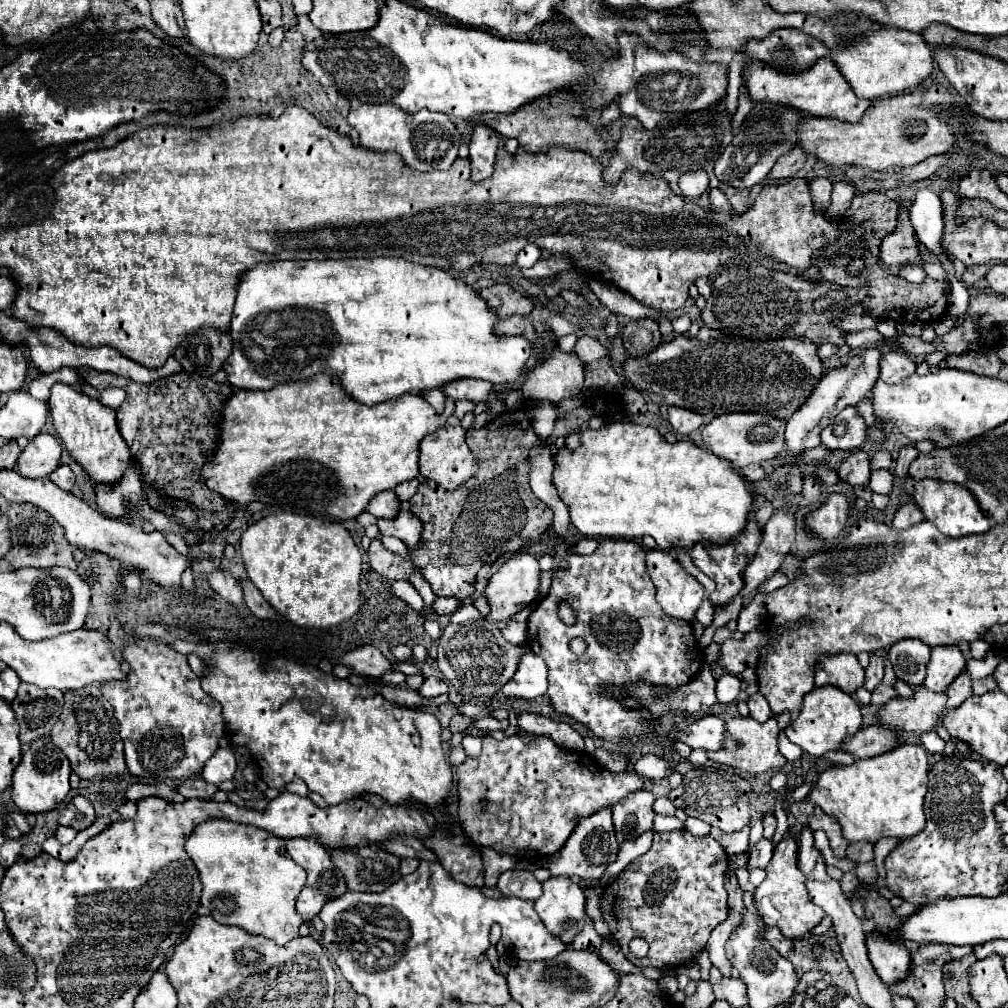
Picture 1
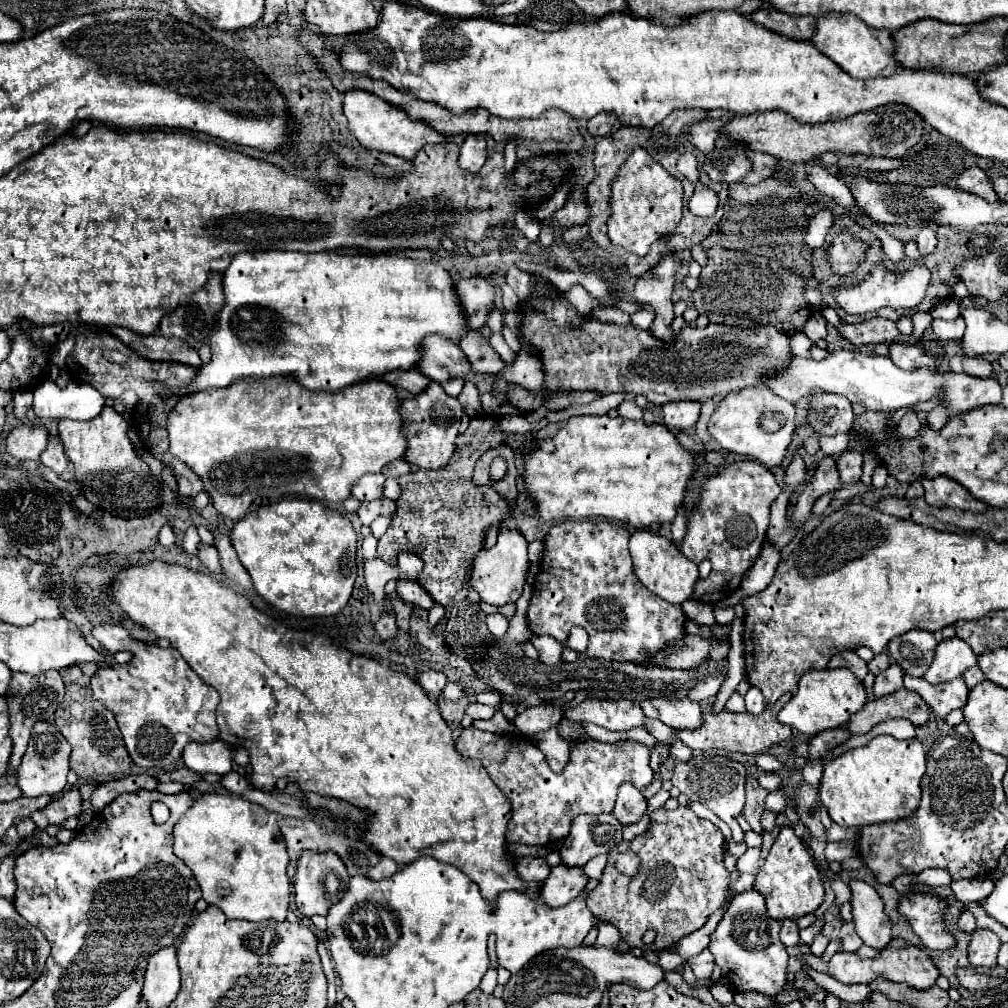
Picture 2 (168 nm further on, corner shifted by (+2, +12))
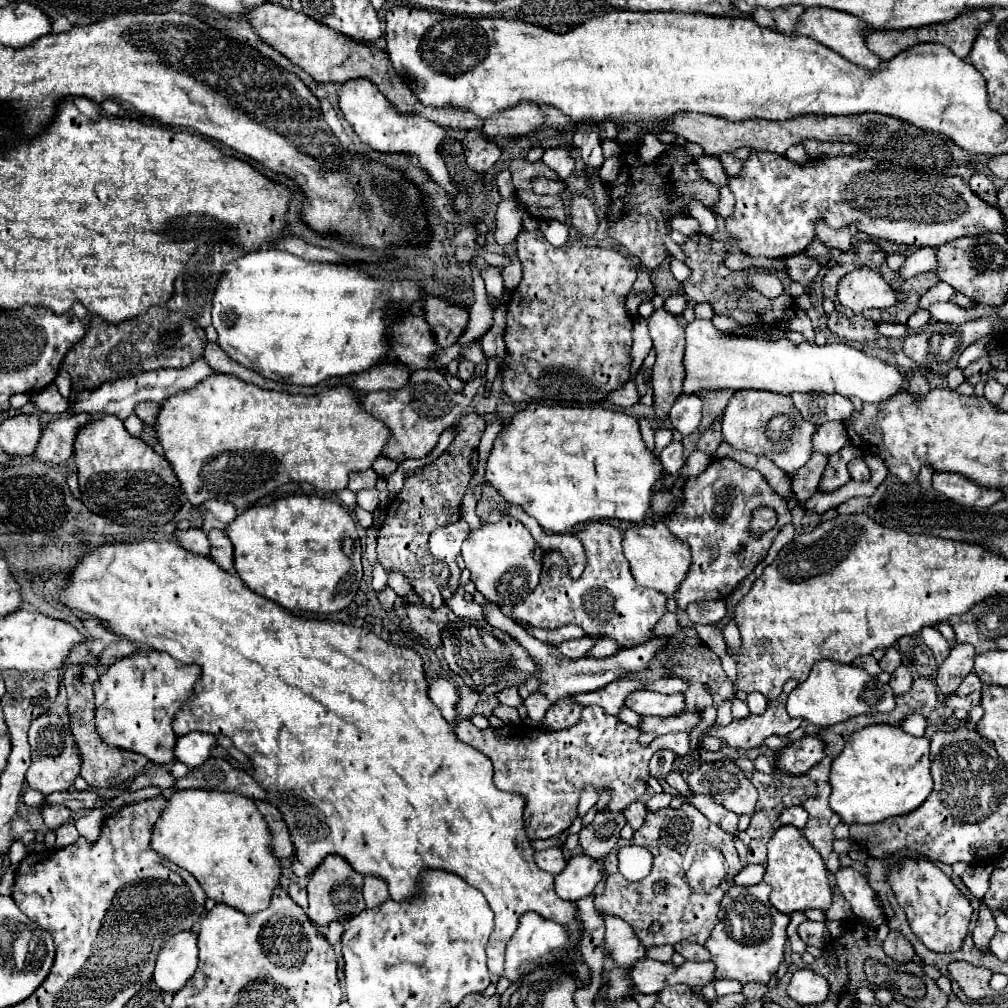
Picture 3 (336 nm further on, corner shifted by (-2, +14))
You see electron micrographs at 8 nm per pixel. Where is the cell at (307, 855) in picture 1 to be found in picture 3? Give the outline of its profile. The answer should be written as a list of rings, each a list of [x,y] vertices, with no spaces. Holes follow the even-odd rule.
[[[326,856],[322,860],[322,864],[318,866],[318,870],[314,874],[310,874],[308,878],[308,916],[312,922],[316,922],[318,926],[328,926],[330,922],[346,922],[352,916],[356,916],[356,912],[362,912],[364,906],[364,898],[362,898],[362,884],[364,878],[360,874],[356,874],[350,864],[340,858],[340,856]]]

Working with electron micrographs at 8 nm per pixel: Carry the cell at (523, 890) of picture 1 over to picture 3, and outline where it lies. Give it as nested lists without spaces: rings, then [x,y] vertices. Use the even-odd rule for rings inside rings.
[[[556,846],[550,850],[536,852],[536,864],[550,874],[560,874],[566,868],[566,856],[562,854],[562,848]]]

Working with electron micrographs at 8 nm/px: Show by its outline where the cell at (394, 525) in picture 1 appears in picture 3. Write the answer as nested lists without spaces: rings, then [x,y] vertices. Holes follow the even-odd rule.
[[[370,488],[370,490],[360,490],[358,494],[358,504],[368,510],[368,512],[374,512],[378,508],[378,490],[376,488]]]

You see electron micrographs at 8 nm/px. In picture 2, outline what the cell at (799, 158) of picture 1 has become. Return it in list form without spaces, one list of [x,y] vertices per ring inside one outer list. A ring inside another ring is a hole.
[[[748,152],[748,158],[752,158],[752,172],[744,176],[744,184],[758,184],[780,170],[780,160],[772,158],[770,154]]]

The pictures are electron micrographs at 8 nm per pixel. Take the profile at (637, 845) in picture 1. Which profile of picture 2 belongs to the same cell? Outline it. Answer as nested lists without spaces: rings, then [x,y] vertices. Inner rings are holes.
[[[660,790],[660,792],[656,792],[650,800],[648,800],[648,814],[652,816],[652,812],[654,810],[658,810],[658,808],[662,808],[664,806],[664,802],[670,798],[670,794],[666,792],[666,790]]]

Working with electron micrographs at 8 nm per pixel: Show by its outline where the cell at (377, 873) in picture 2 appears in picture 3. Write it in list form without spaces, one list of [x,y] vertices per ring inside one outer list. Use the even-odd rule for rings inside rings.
[[[364,876],[364,900],[366,908],[378,908],[388,900],[388,886],[384,880],[374,878],[374,876]]]

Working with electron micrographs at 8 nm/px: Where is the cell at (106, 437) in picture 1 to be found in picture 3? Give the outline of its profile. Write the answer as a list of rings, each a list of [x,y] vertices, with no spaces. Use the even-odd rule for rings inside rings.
[[[104,416],[100,420],[88,422],[76,436],[74,444],[76,454],[76,466],[78,466],[78,484],[80,484],[80,500],[84,506],[104,518],[110,518],[112,522],[120,526],[136,526],[136,528],[162,528],[164,524],[174,520],[174,514],[180,510],[180,498],[182,488],[176,480],[176,474],[172,472],[172,466],[168,460],[160,454],[156,454],[150,446],[146,446],[142,440],[130,436],[116,416]]]

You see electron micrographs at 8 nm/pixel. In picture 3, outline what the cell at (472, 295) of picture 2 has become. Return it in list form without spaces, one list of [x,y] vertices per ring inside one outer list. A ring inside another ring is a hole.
[[[426,298],[422,304],[424,318],[432,328],[432,336],[442,348],[448,348],[458,342],[468,324],[468,310],[452,306],[440,298]]]

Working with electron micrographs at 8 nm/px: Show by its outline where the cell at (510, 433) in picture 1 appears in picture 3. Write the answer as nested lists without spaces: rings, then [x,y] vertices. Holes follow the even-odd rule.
[[[470,412],[460,418],[454,426],[456,438],[432,464],[406,474],[404,488],[390,500],[386,508],[386,518],[378,532],[378,560],[386,570],[402,570],[410,580],[414,592],[432,608],[442,606],[440,586],[448,582],[450,570],[444,562],[436,560],[428,550],[428,536],[434,528],[446,526],[458,520],[458,506],[462,502],[464,490],[472,478],[470,474],[470,454],[478,446],[486,422]]]

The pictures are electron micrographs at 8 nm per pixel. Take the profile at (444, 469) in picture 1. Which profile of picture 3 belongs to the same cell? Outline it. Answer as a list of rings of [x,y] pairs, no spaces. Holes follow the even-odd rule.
[[[436,368],[412,370],[408,386],[396,392],[368,392],[358,394],[362,408],[372,414],[376,420],[382,420],[390,430],[390,440],[384,446],[384,456],[396,460],[398,464],[408,458],[424,458],[436,446],[438,436],[458,424],[460,416],[472,402],[472,396],[464,392],[452,392],[444,376]]]

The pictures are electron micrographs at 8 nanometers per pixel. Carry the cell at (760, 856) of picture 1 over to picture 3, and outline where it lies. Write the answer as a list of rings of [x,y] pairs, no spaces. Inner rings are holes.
[[[792,806],[792,808],[786,808],[780,818],[778,818],[778,826],[784,826],[784,824],[790,824],[790,826],[796,826],[798,830],[802,830],[808,822],[808,812],[802,808],[802,806]]]

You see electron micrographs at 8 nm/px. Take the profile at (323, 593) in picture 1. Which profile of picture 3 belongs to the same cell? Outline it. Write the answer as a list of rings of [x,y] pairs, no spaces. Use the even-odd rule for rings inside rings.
[[[306,494],[276,498],[266,506],[250,506],[224,528],[234,548],[234,570],[256,594],[292,610],[332,614],[344,610],[362,580],[360,540],[356,524],[342,504]]]

